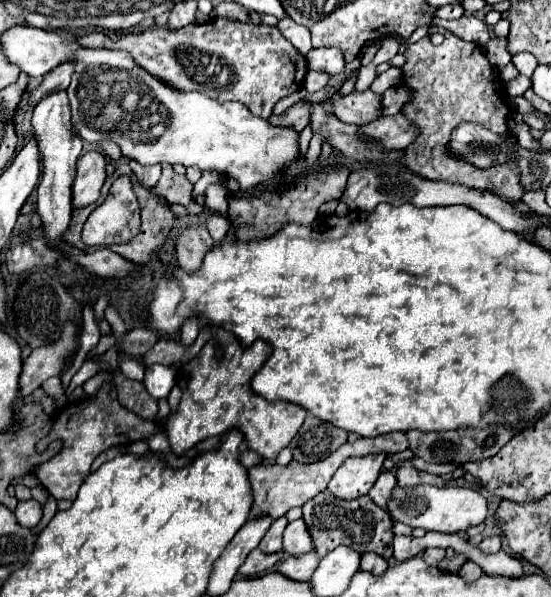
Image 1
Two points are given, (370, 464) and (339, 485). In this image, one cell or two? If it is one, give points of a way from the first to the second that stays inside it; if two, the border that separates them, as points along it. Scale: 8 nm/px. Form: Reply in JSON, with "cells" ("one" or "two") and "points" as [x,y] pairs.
{"cells":"one","points":[[355,476]]}

